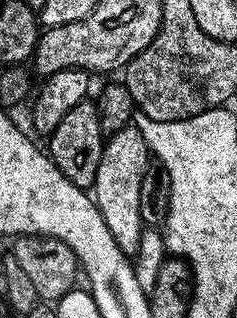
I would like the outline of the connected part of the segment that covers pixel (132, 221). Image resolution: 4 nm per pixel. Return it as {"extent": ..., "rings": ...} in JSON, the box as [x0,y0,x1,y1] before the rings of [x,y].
{"extent":[93,124,148,255],"rings":[[[134,124],[110,134],[104,140],[93,186],[95,206],[101,211],[101,219],[105,219],[105,227],[109,227],[113,239],[117,239],[117,247],[128,255],[133,255],[141,247],[141,235],[145,228],[141,219],[141,179],[145,179],[148,164],[147,144]]]}

